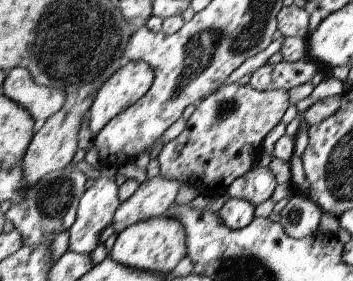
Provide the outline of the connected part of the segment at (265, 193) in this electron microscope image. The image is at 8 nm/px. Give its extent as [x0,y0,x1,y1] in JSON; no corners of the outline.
[228,167,277,206]

